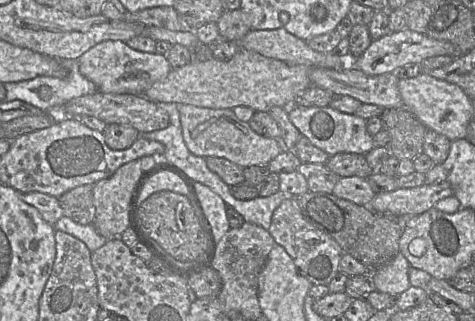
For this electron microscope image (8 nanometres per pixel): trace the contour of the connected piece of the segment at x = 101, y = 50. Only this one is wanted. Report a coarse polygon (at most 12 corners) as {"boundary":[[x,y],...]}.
{"boundary":[[100,42],[78,59],[96,90],[144,95],[172,69],[164,55]]}

